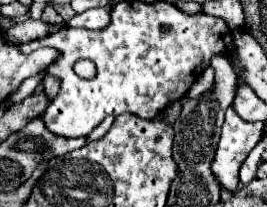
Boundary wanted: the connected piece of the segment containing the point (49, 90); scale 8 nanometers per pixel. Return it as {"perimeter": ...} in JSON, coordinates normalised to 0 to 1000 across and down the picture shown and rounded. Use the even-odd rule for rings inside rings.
{"perimeter":[[[172,357],[165,377],[157,377],[157,415],[165,415],[165,454],[172,454],[172,473],[202,473],[202,454],[217,454],[217,425],[225,425],[225,396],[217,396],[217,377],[210,367],[187,367],[187,357]]]}

